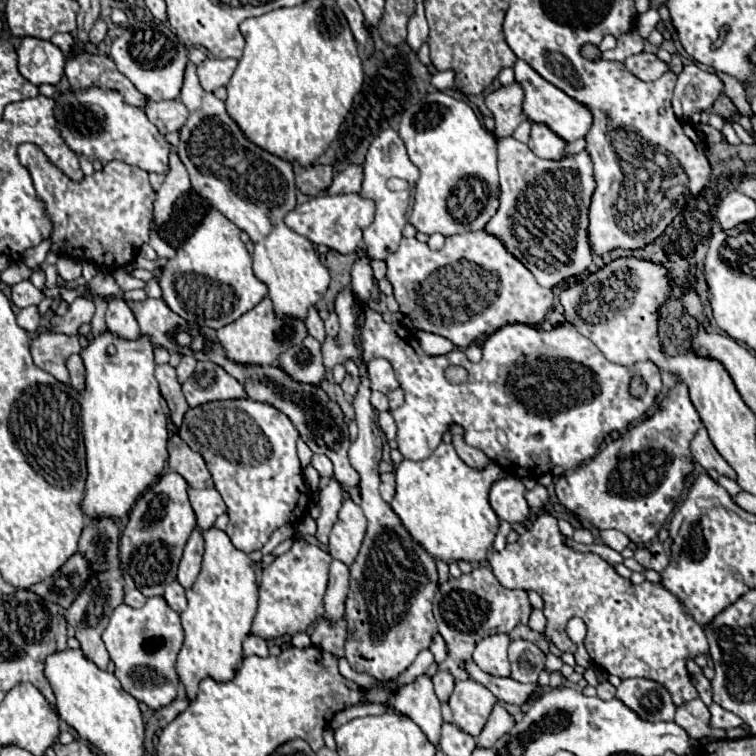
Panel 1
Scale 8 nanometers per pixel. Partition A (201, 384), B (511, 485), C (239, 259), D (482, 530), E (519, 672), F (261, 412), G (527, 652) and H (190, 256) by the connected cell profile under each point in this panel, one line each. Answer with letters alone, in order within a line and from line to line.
A
B
C H
D
E G
F

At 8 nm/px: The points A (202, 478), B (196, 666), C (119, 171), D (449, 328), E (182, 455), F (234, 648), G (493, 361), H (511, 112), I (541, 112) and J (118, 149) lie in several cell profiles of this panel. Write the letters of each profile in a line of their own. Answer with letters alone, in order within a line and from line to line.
A E
B F
C
D
G
H
I
J

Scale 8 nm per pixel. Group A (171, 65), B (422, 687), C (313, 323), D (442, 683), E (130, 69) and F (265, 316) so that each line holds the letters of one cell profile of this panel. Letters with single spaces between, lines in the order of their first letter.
A E
B
C
D
F

